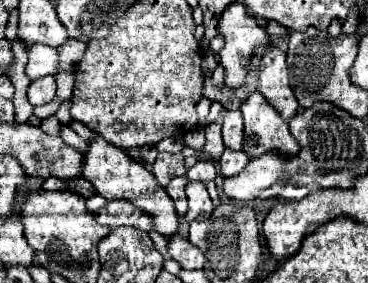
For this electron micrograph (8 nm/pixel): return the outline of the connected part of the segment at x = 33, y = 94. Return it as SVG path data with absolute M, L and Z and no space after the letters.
M46 75L40 79L34 79L28 87L28 101L30 105L44 105L50 103L56 95L56 79L54 75Z

